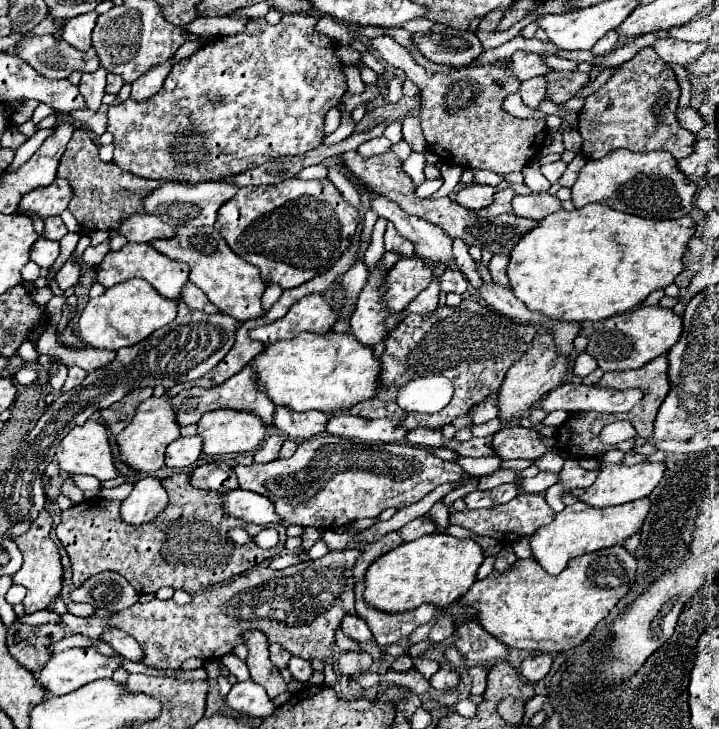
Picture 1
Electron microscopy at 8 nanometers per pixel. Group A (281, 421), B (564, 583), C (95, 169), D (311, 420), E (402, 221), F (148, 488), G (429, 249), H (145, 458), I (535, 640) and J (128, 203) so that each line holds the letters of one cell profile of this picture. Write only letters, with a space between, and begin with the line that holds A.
A D
B I
C J
E G
F
H

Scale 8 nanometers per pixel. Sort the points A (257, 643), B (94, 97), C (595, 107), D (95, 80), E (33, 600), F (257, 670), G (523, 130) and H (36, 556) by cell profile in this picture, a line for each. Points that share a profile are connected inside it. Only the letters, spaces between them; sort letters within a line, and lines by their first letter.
A F
B D
C
E H
G

